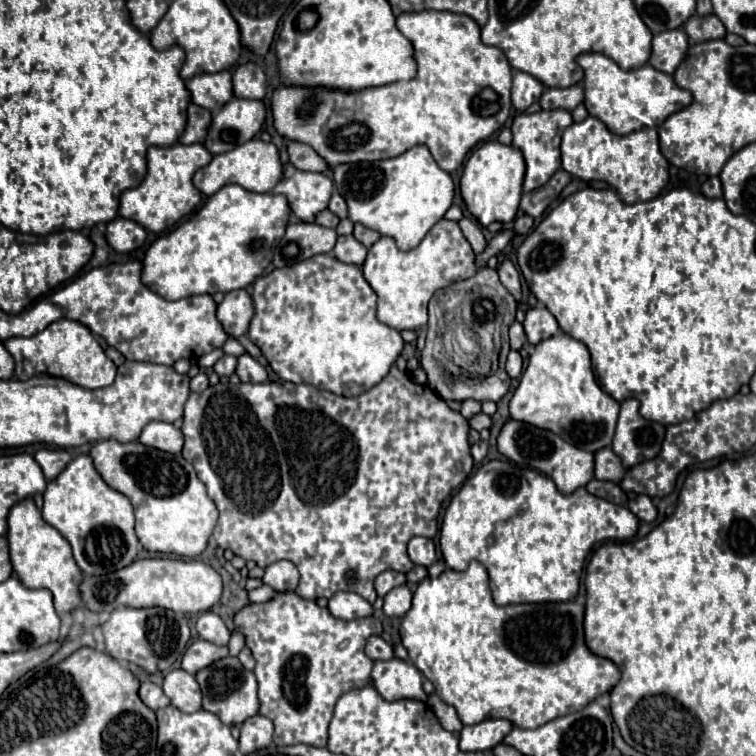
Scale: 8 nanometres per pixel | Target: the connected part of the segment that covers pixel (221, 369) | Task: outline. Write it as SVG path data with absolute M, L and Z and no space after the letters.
M222 356L216 364L214 364L214 372L218 374L218 376L230 376L232 372L234 372L234 368L236 368L236 356Z

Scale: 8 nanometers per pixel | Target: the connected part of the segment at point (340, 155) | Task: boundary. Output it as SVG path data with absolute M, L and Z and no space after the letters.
M404 12L396 18L398 30L412 42L414 60L418 72L412 80L400 80L376 88L364 88L358 92L344 92L336 88L310 88L310 86L288 86L282 84L272 92L272 116L276 132L286 140L308 144L330 168L338 164L376 162L394 158L418 144L428 146L436 164L452 172L456 170L466 154L480 142L500 130L510 116L510 82L512 68L500 48L482 44L478 24L464 14L454 12Z

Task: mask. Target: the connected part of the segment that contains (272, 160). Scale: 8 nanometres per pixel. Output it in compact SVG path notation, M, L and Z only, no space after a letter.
M252 138L250 142L238 146L230 152L216 154L208 166L200 168L194 174L192 182L202 194L212 196L226 184L240 184L242 188L246 188L250 192L270 192L280 178L282 178L282 164L280 164L276 146L272 142L262 142L258 138Z

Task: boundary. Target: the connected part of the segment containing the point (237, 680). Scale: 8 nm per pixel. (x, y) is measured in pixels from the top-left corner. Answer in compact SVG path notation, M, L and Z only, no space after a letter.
M226 656L206 668L202 668L196 674L196 682L202 688L202 708L216 714L224 724L228 726L238 726L246 718L258 714L260 710L260 700L256 696L256 676L246 670L238 658Z

